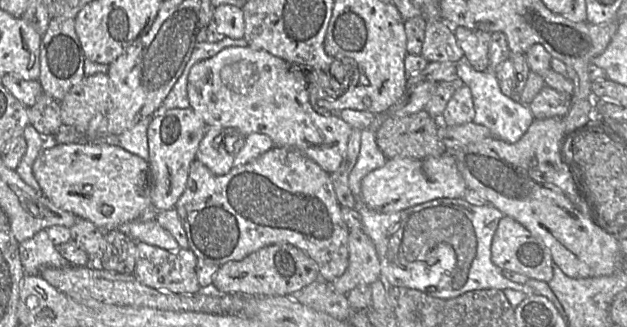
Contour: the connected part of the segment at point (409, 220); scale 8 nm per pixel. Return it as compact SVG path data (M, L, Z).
M344 109L340 112L330 112L329 114L326 114L325 116L332 116L332 115L339 116L341 119L347 122L352 128L362 129L361 130L361 146L360 146L359 155L358 155L355 166L353 167L352 171L349 174L348 184L349 184L351 193L355 199L355 210L361 216L361 223L362 223L361 229L366 235L370 237L370 239L373 241L375 245L378 257L380 259L381 277L383 278L383 281L387 284L387 286L411 288L411 289L424 292L434 298L440 298L440 299L445 299L445 300L458 297L469 291L481 290L481 289L498 289L502 291L505 289L513 289L516 291L521 291L525 293L527 296L535 294L535 292L529 286L525 284L519 284L519 283L513 282L505 278L502 274L502 269L497 267L491 260L492 239L497 230L499 221L504 216L504 214L500 210L495 208L494 206L488 203L483 206L475 206L475 205L470 204L463 198L439 198L439 199L434 199L434 200L425 202L423 204L419 204L419 205L401 210L399 212L392 212L392 213L382 213L382 212L378 212L378 211L372 210L369 207L367 207L361 199L362 179L370 172L383 167L388 160L387 157L383 154L383 152L379 149L377 145L375 133L372 130L368 129L375 121L376 114L369 112L369 111Z

